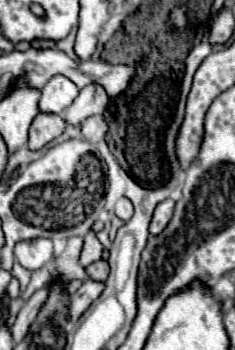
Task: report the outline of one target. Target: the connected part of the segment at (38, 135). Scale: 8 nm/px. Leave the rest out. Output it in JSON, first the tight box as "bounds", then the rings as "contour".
{"bounds":[28,114,64,150],"contour":[[[38,114],[30,126],[30,138],[28,138],[28,148],[30,150],[40,150],[54,138],[62,134],[64,122],[58,114]]]}

